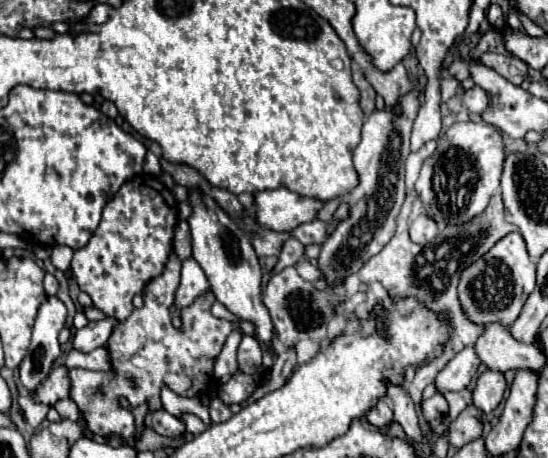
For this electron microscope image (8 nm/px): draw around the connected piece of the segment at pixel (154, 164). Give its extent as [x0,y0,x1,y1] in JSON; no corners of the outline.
[144,150,162,176]

